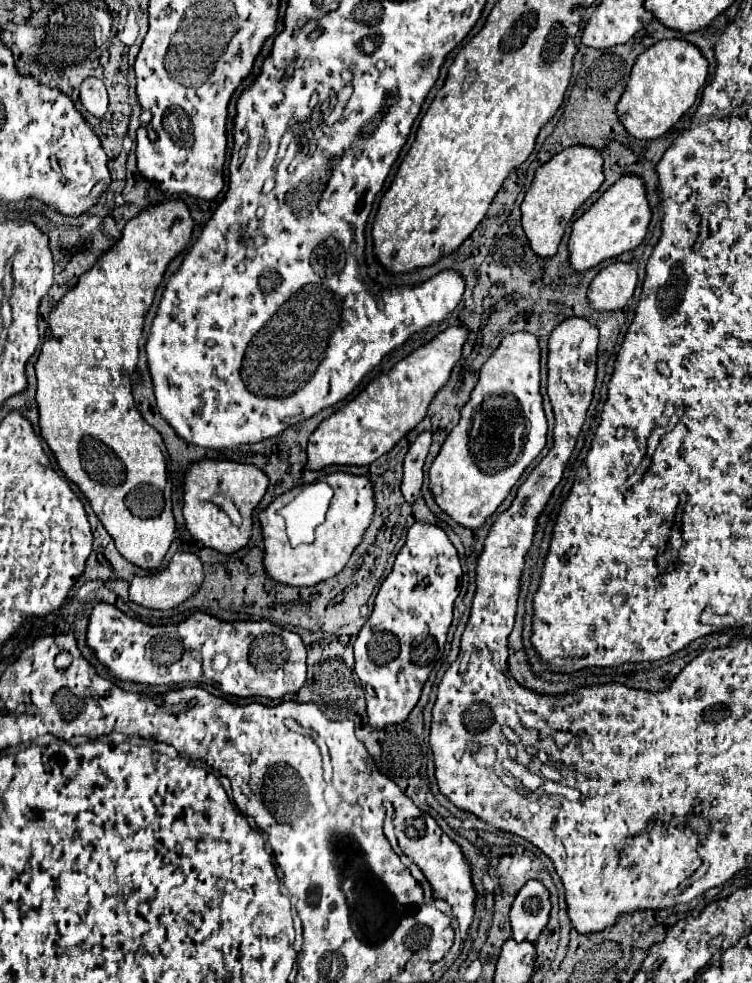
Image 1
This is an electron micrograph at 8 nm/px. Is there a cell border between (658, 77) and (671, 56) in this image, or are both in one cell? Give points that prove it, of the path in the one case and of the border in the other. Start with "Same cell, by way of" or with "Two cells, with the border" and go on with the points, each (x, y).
Same cell, by way of (668, 76)

